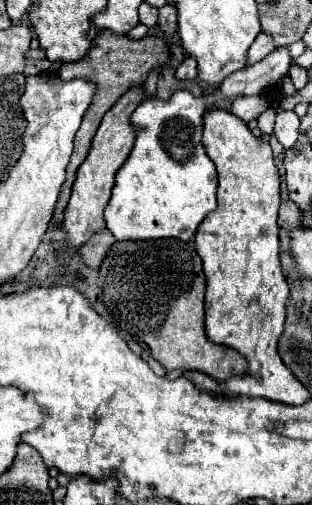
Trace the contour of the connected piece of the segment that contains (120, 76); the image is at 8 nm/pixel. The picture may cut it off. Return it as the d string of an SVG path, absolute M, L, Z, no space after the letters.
M101 31L93 41L91 41L91 47L89 51L85 53L83 59L79 61L69 61L69 63L63 63L61 65L61 77L67 81L67 79L95 79L97 81L97 93L93 97L93 103L91 107L87 109L85 117L83 117L83 123L81 123L81 129L75 137L75 149L73 149L73 157L69 161L69 167L67 167L67 179L63 183L63 189L61 189L61 195L59 195L59 205L55 207L55 221L61 223L63 219L63 211L67 207L67 201L69 201L69 195L71 195L71 185L75 181L75 173L79 169L79 165L83 163L83 159L87 157L89 153L89 145L101 125L101 119L103 115L117 103L117 99L129 91L131 87L135 85L143 85L149 77L151 71L167 65L171 61L171 47L161 39L161 37L155 37L155 35L147 35L139 41L133 41L129 39L127 35L117 35L117 33L109 33L109 31Z

